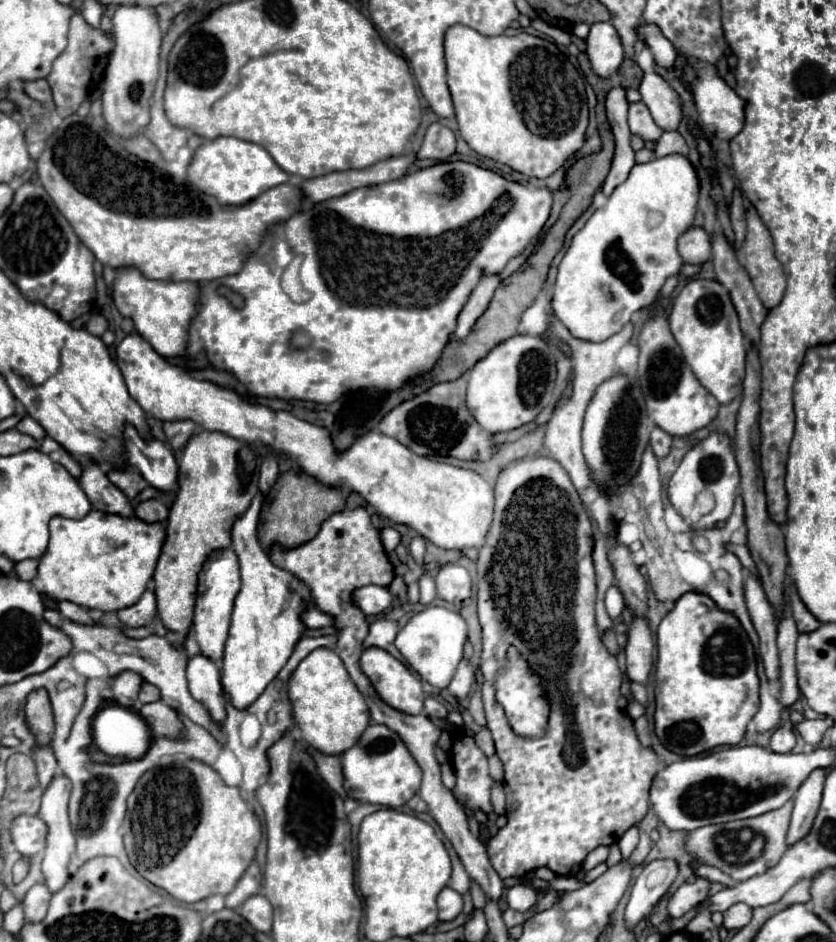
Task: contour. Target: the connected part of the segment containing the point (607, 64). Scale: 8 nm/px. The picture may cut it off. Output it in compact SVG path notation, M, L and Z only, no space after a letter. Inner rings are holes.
M597 22L587 36L587 56L601 78L615 74L625 58L621 38L611 22Z

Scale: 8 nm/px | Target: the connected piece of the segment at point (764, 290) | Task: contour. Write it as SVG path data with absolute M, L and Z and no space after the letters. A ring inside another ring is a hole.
M753 206L745 212L747 218L747 238L743 248L743 266L749 272L753 286L765 308L773 308L781 302L785 294L785 272L781 262L777 262L773 254L773 240L767 226L761 222L757 210Z

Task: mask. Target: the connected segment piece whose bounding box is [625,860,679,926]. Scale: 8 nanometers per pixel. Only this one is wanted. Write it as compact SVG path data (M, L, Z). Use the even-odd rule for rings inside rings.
M653 860L637 876L631 888L631 900L625 910L627 926L635 926L651 908L661 900L661 896L671 888L677 878L679 864L675 860Z

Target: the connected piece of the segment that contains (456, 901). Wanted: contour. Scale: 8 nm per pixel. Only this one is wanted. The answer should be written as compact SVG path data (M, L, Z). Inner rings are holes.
M443 888L437 896L439 920L453 920L463 910L463 898L453 888Z

